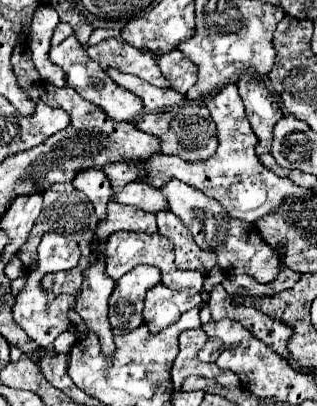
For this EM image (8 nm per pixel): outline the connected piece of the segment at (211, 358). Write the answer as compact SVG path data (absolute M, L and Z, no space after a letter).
M208 340L198 352L198 358L205 363L214 363L220 355L220 347L219 342Z

